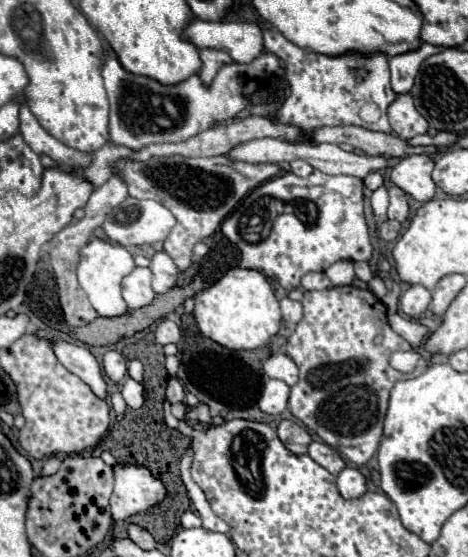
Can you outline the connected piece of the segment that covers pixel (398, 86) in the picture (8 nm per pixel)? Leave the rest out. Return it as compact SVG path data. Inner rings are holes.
M423 43L417 51L409 51L409 53L403 53L403 55L395 55L389 59L389 67L391 67L391 87L397 95L403 95L403 93L409 93L411 87L413 87L413 79L421 67L421 63L443 51L445 47L439 47L439 45L429 45L429 43Z

